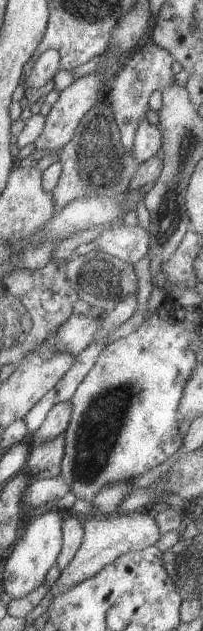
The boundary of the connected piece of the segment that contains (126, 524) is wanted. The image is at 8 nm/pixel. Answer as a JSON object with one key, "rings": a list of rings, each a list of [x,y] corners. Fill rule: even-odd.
{"rings":[[[154,509],[137,511],[131,514],[112,515],[111,517],[89,516],[83,518],[84,537],[76,557],[62,570],[61,576],[51,587],[53,596],[59,596],[68,588],[77,586],[82,580],[94,577],[103,567],[115,562],[126,552],[139,552],[153,546],[162,534],[153,517]]]}

